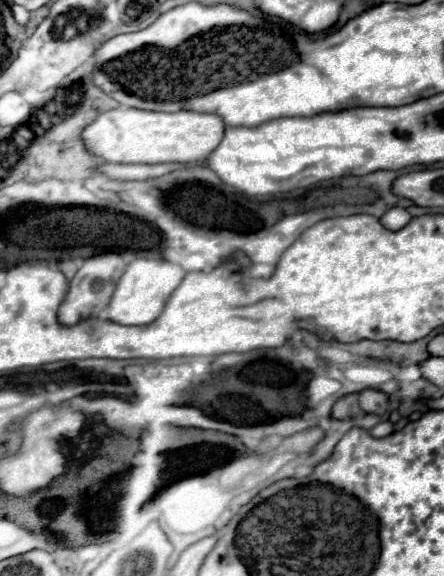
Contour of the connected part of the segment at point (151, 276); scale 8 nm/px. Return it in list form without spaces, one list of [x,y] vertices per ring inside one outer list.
[[[138,257],[134,259],[124,275],[120,277],[112,299],[108,303],[104,319],[120,323],[120,325],[148,325],[152,323],[164,309],[168,297],[172,291],[180,285],[186,271],[180,265],[166,263],[166,259],[154,259],[154,257]]]

